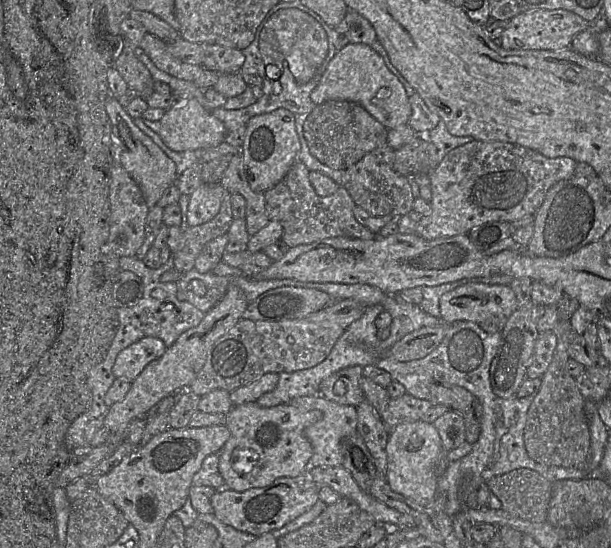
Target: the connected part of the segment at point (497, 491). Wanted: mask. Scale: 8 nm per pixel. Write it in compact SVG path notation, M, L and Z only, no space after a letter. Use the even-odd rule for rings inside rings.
M519 468L505 474L491 477L486 481L491 493L501 502L501 508L512 516L541 523L547 520L553 483L536 471Z

